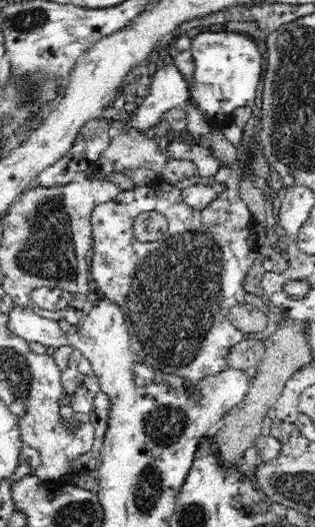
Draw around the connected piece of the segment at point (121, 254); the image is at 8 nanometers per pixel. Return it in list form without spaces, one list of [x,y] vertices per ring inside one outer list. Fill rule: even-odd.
[[[224,166],[209,178],[199,175],[172,184],[166,179],[156,179],[144,186],[120,190],[118,195],[106,203],[97,205],[92,212],[90,227],[93,229],[92,277],[104,299],[120,308],[128,332],[131,335],[130,346],[138,358],[150,365],[159,374],[181,373],[187,383],[198,381],[210,373],[224,371],[226,355],[231,347],[248,339],[266,339],[272,331],[254,331],[244,333],[234,326],[230,309],[240,303],[250,303],[264,311],[264,301],[260,296],[244,290],[244,279],[251,265],[258,257],[260,248],[250,241],[248,225],[254,215],[241,200],[238,191],[238,170],[233,166]],[[225,183],[226,191],[210,208],[202,211],[192,209],[183,200],[181,190],[193,185],[212,185]],[[144,211],[158,211],[166,217],[169,228],[157,242],[138,242],[132,232],[135,217]]]

